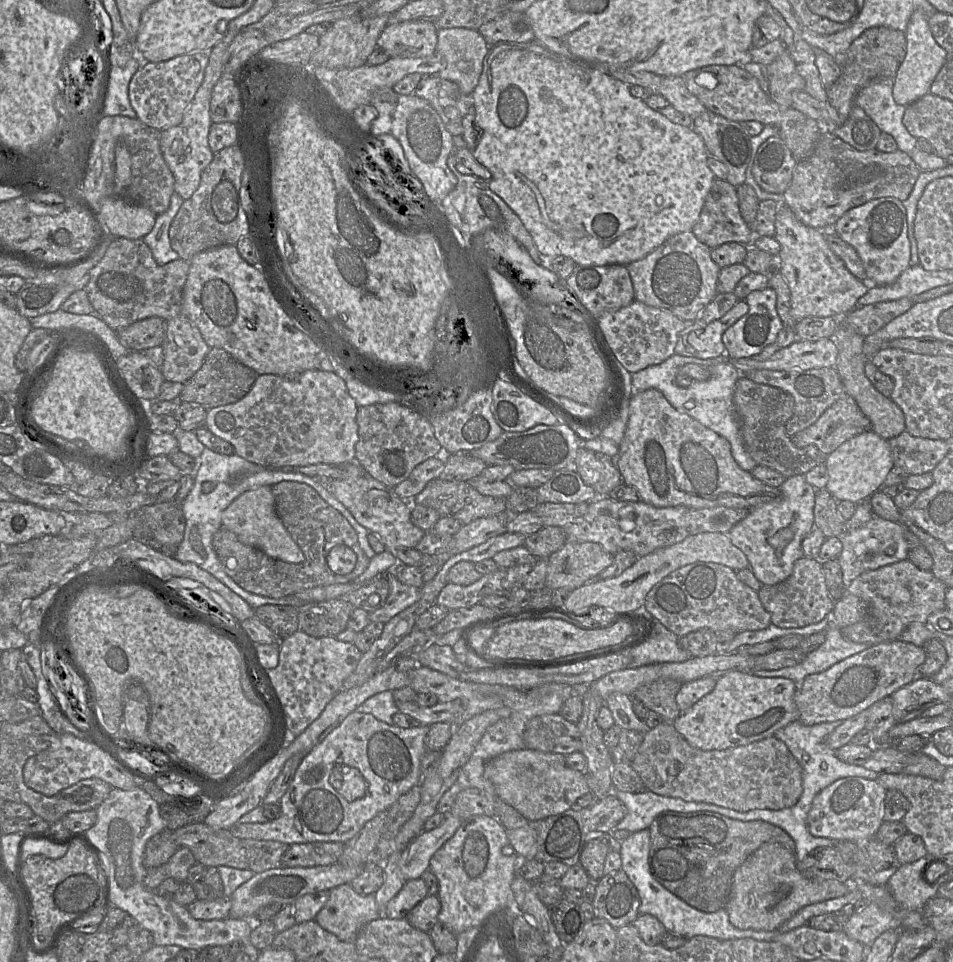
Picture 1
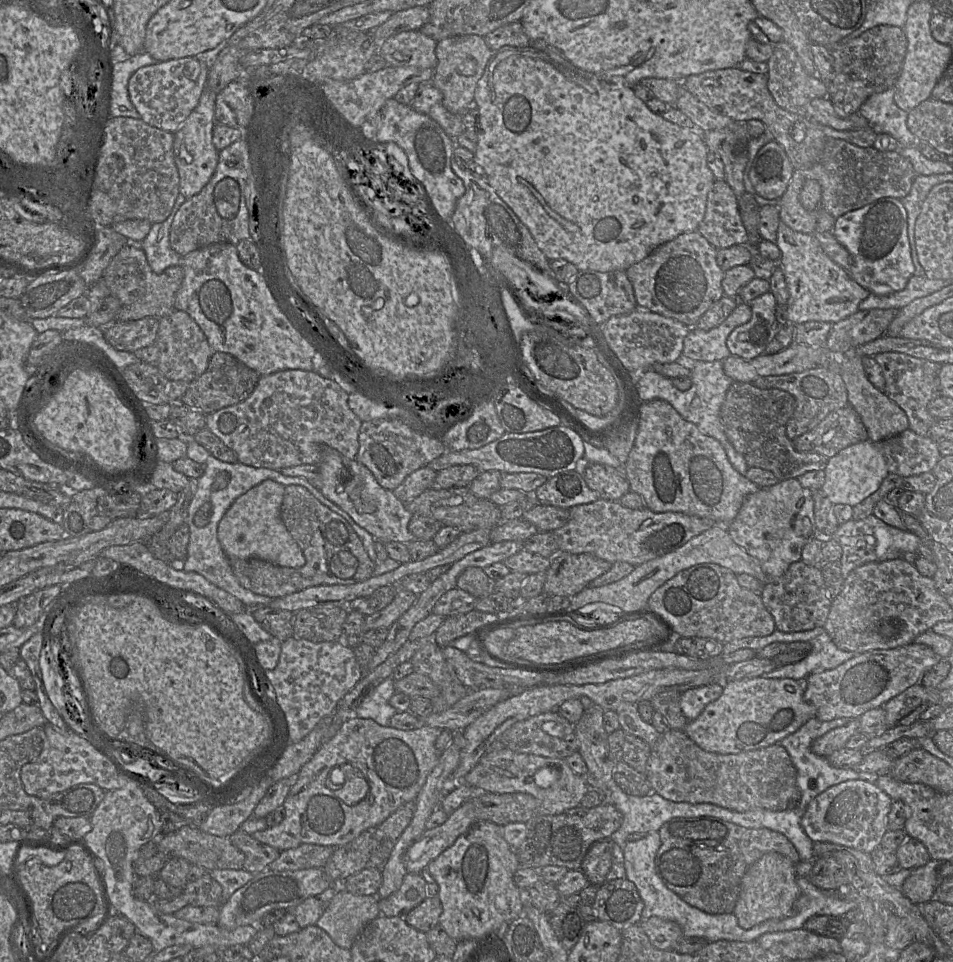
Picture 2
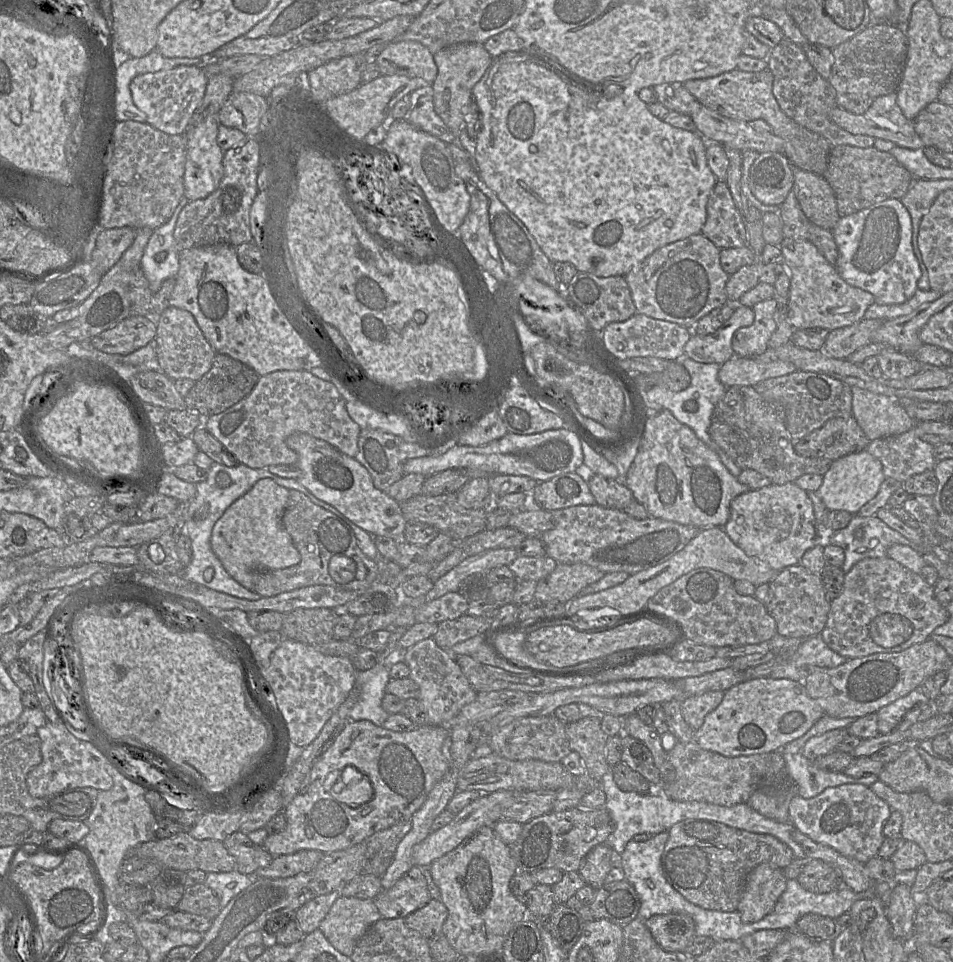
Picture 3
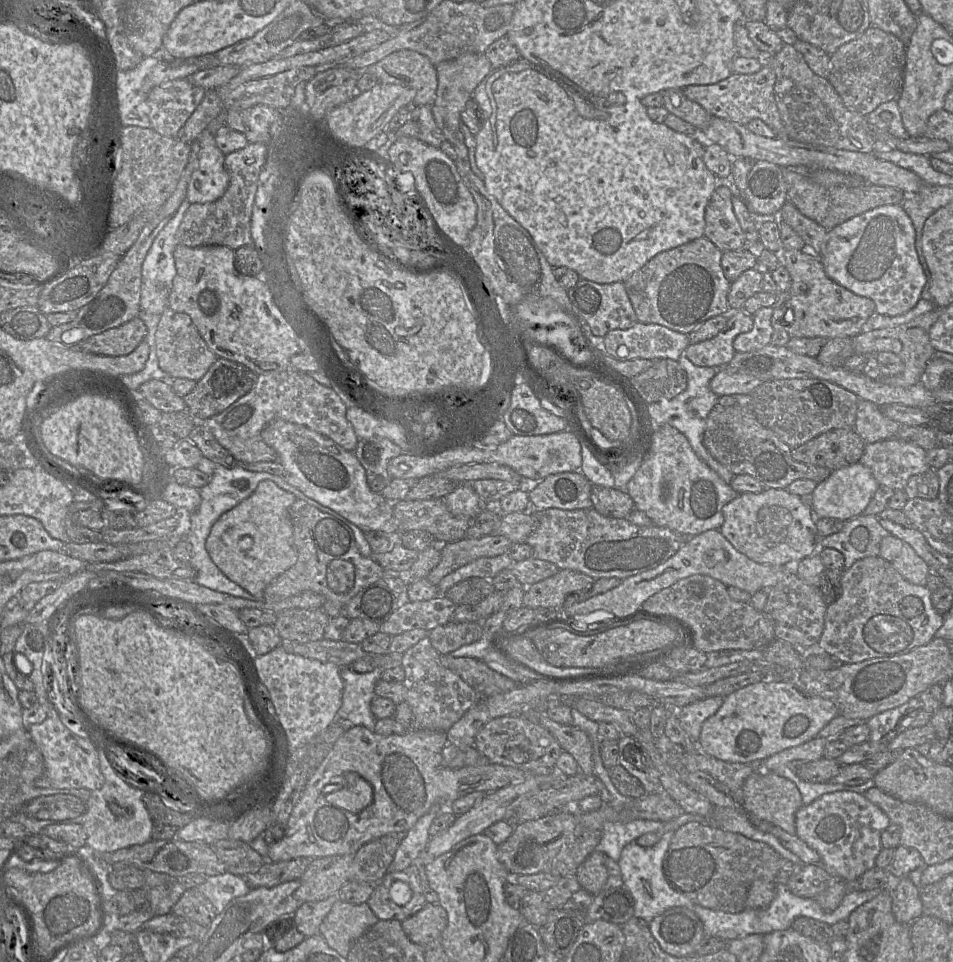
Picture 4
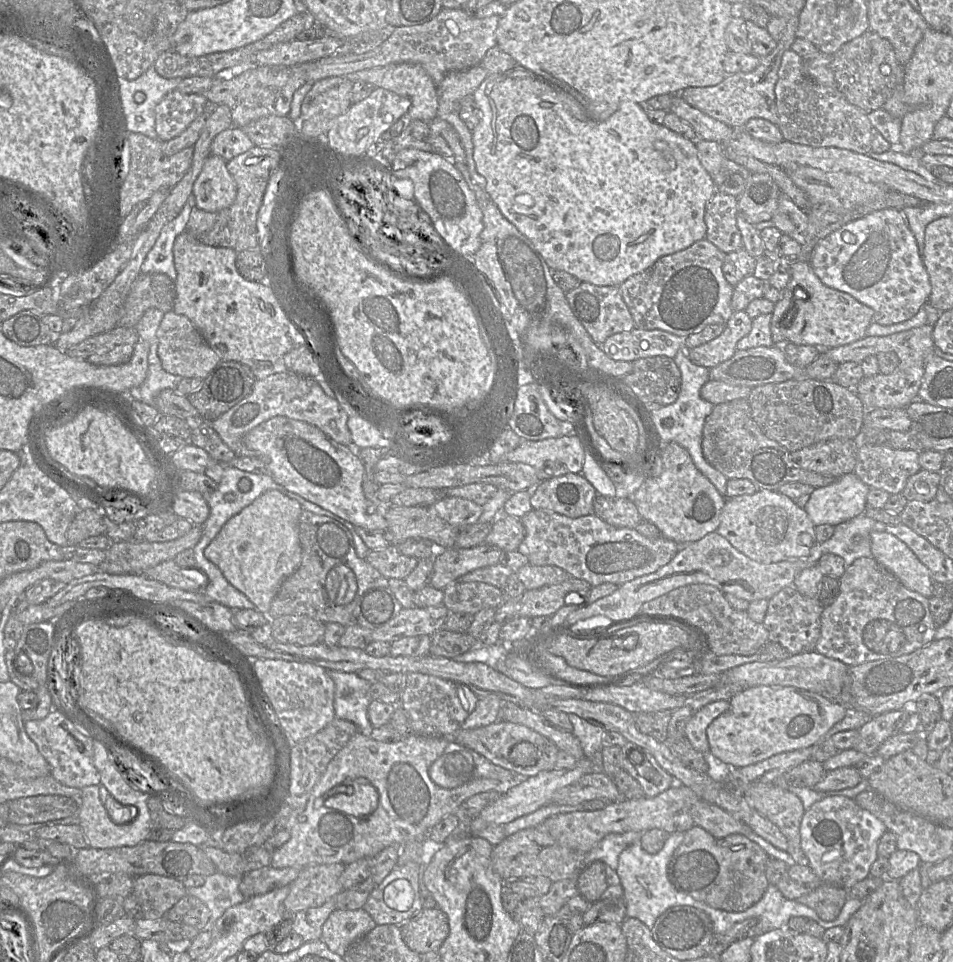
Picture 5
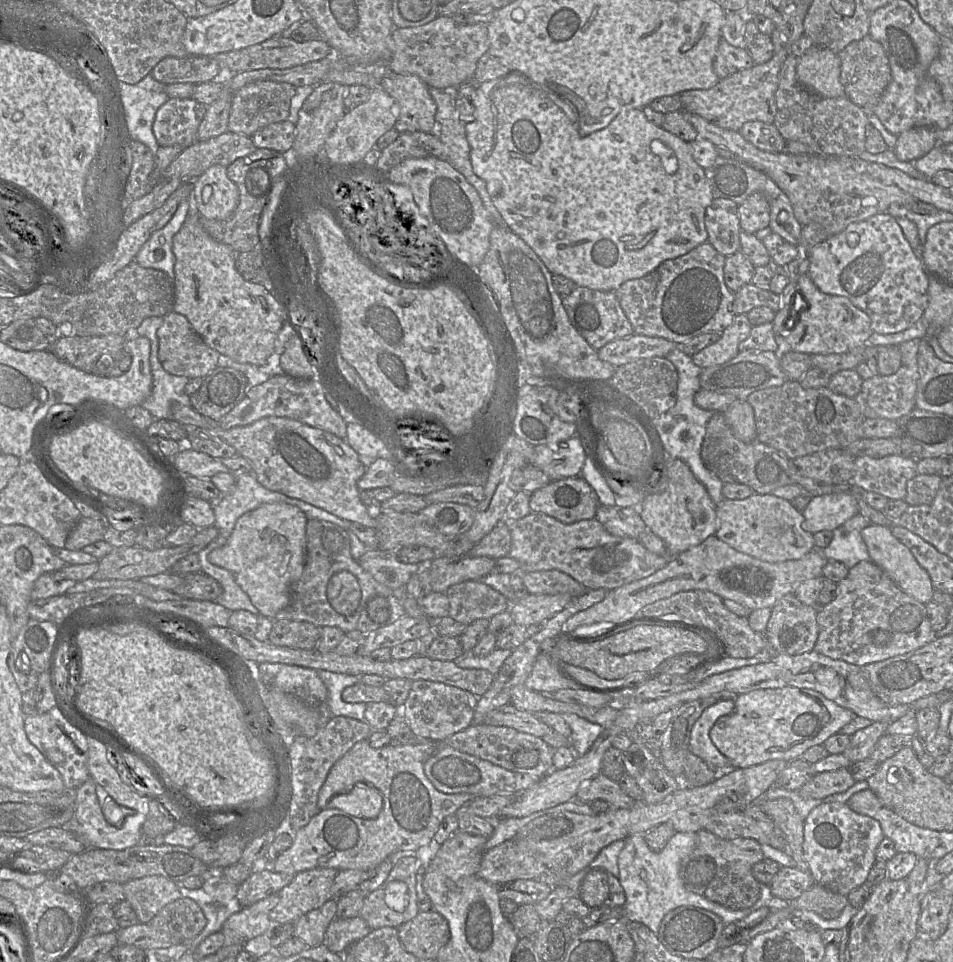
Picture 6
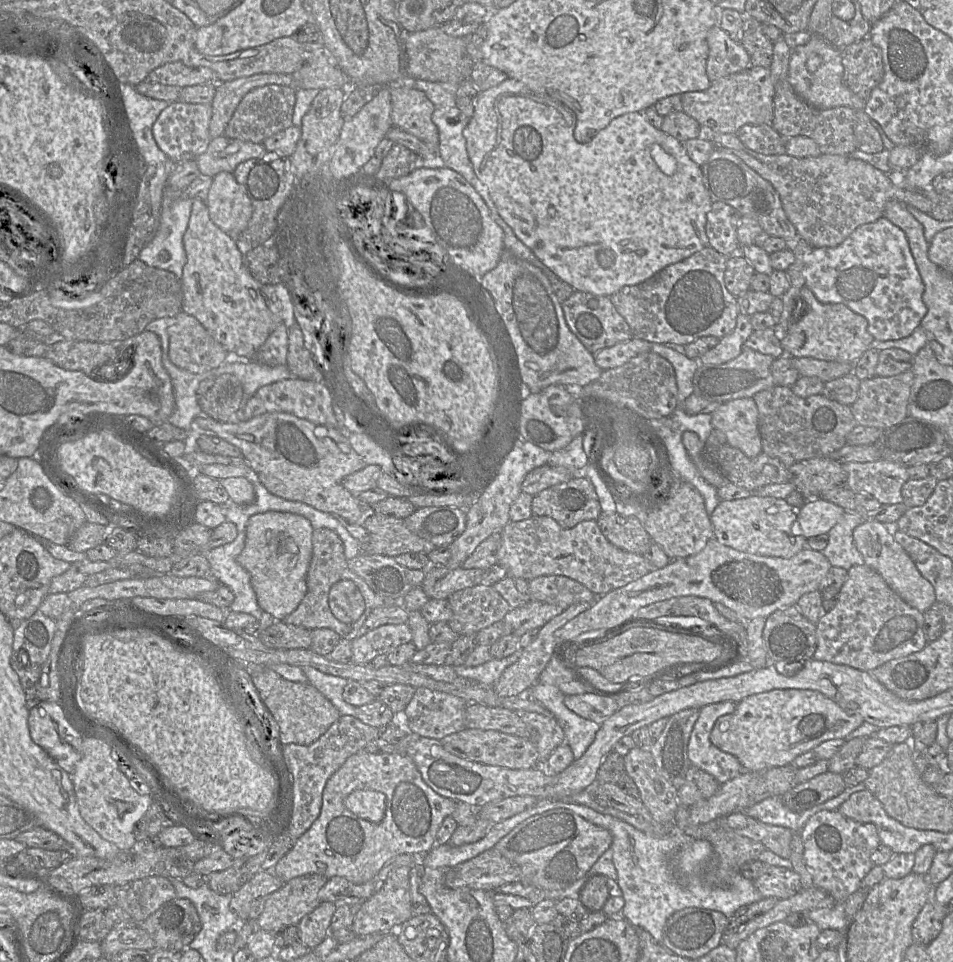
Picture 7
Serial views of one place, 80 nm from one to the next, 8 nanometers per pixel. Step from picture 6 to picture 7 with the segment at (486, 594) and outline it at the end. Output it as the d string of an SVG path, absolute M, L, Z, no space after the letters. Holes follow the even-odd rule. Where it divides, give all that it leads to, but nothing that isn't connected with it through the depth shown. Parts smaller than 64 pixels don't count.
M484 584L456 591L448 597L448 601L452 608L448 624L459 636L476 634L502 621L510 610L507 601L494 587Z

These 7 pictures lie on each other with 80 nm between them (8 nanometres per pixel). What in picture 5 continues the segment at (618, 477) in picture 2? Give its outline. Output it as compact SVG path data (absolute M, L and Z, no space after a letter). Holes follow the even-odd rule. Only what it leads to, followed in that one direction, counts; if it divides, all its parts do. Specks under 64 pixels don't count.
M597 494L593 501L593 512L606 523L618 528L635 529L642 520L629 498L608 498Z

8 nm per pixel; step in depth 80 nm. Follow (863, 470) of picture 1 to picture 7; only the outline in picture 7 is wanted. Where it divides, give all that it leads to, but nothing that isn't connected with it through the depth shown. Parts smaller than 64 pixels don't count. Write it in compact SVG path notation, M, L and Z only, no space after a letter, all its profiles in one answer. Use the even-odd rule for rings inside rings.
M819 497L807 499L804 505L797 509L801 534L807 540L821 534L828 534L844 513L842 507Z

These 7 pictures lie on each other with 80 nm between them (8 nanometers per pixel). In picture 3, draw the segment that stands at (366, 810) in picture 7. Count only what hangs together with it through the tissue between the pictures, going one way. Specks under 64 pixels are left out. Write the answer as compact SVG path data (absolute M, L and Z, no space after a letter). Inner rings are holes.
M355 768L353 769L355 773L348 771L345 773L346 777L344 777L345 783L354 779L352 783L345 785L344 781L337 781L330 789L330 793L336 800L351 808L356 808L370 801L373 798L374 791L369 779Z

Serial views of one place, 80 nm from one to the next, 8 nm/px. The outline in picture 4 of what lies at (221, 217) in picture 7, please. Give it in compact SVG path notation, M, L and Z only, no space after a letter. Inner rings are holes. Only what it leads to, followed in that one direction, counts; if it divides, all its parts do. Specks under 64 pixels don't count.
M205 129L198 139L199 166L193 172L187 188L186 200L193 203L210 203L223 196L229 186L225 155L218 149L215 136Z

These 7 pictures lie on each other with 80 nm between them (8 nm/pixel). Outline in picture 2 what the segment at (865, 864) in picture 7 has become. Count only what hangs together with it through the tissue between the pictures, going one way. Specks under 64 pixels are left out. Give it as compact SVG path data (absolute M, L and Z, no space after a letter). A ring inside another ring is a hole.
M848 780L827 788L810 801L801 827L813 842L830 842L871 853L880 846L887 829L892 799L876 783Z

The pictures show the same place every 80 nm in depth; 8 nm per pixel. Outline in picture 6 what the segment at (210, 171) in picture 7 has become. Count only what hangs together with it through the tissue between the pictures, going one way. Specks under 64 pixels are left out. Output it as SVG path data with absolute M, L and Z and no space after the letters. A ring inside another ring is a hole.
M227 131L206 141L196 141L185 148L161 173L160 179L180 178L183 182L193 182L209 167L228 167L256 149L251 137Z

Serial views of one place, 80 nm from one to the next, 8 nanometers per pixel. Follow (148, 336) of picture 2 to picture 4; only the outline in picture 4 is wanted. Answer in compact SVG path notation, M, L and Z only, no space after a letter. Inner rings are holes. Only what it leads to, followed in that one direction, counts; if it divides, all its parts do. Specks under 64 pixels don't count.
M137 316L116 328L93 335L70 349L104 356L125 356L134 351L146 335L147 327Z

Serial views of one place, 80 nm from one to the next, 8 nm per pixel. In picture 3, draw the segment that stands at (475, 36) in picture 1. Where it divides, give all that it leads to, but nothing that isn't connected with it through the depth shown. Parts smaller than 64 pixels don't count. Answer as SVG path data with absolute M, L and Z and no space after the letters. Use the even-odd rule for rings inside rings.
M459 43L441 49L434 55L437 76L432 85L432 97L435 112L458 139L464 127L464 114L473 101L473 87L483 77L492 63L493 57L480 43Z

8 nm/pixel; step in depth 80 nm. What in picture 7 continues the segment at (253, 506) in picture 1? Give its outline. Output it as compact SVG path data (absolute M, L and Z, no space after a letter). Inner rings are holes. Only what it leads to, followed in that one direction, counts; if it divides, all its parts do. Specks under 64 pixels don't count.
M288 512L254 514L247 521L245 545L237 562L250 574L258 605L276 621L292 613L306 594L313 530L308 519Z

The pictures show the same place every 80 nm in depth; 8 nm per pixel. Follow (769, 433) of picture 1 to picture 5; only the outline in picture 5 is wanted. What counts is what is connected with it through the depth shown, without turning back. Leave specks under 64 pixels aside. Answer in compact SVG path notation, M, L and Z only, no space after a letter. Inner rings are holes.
M746 399L714 405L705 419L701 446L706 461L728 480L748 479L758 490L778 491L782 485L791 482L800 482L816 489L837 479L802 469L793 463L790 460L791 452L761 431L752 418L751 407Z

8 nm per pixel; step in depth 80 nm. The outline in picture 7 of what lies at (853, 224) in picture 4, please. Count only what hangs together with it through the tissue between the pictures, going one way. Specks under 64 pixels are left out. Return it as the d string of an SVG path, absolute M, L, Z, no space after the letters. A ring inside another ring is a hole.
M884 216L856 228L836 247L809 248L804 256L805 285L825 304L844 304L868 321L868 331L880 341L909 336L927 313L922 295L924 284L904 232Z

